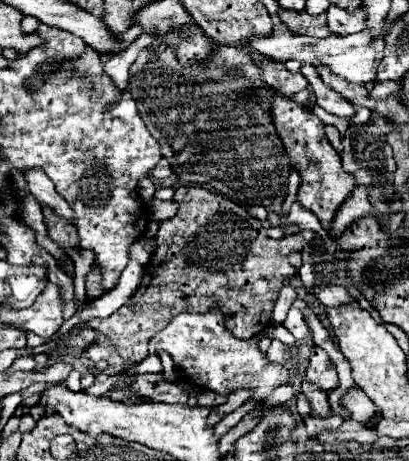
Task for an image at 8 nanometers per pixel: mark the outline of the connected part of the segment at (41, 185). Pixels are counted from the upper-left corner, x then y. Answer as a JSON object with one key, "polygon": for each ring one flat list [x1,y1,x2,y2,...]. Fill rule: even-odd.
{"polygon":[[39,169,29,171,29,173,25,173,25,179,27,179,27,183,29,183,31,195,33,195,39,203,43,203,45,207,53,209,55,215,59,215,61,219,67,219,69,223,75,223,75,219,73,219,73,209,69,207,69,203,65,203,65,199,61,199,61,195,55,191,53,183,47,179,47,175,45,175,43,171,39,171]]}

